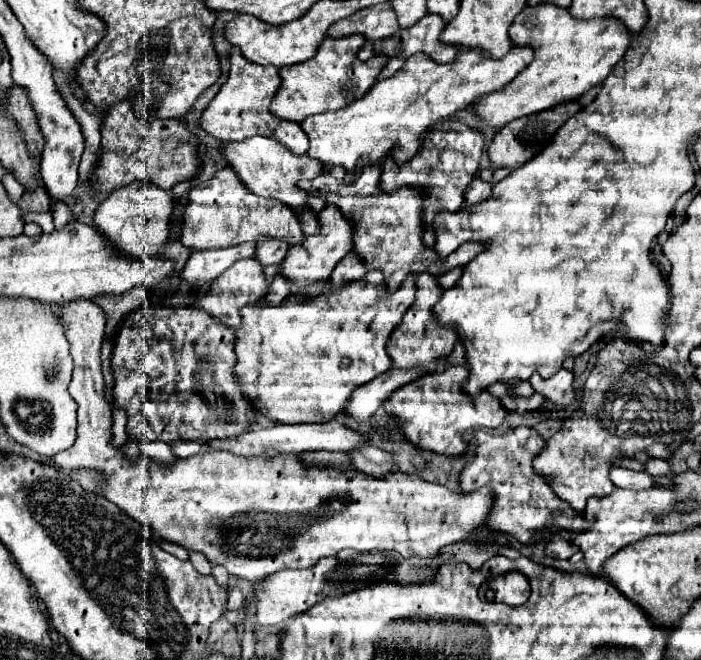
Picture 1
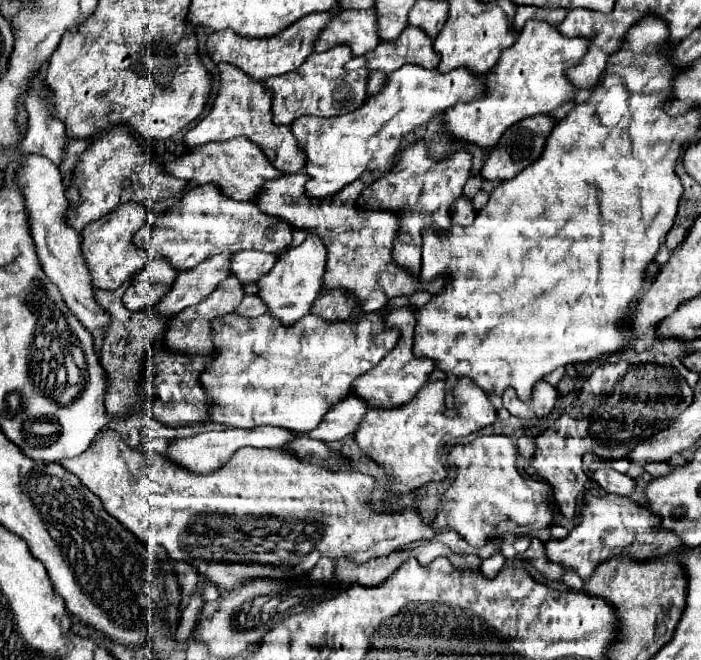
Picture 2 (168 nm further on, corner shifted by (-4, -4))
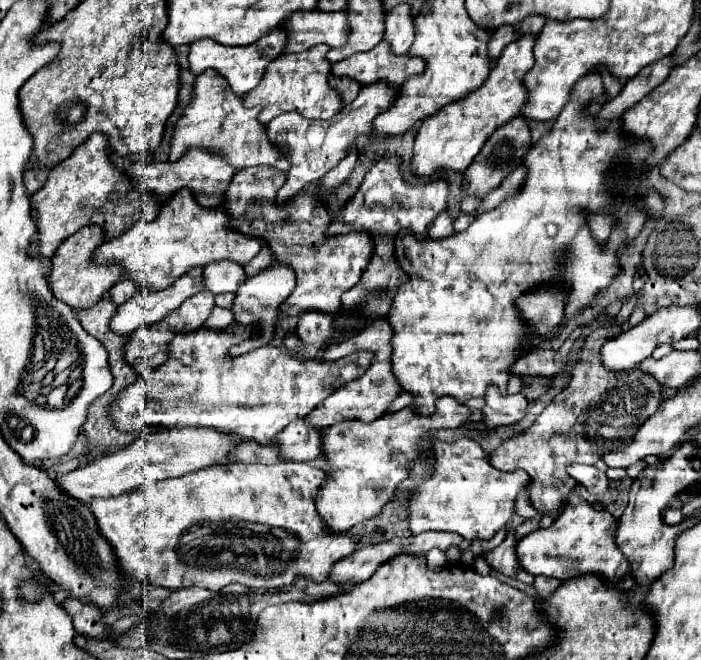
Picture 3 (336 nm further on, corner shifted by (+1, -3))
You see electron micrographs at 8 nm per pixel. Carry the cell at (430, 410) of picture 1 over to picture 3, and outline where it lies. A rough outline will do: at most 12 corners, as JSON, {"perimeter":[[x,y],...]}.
{"perimeter":[[439,398],[321,432],[329,480],[315,506],[333,534],[381,512],[409,478],[417,440],[459,428]]}

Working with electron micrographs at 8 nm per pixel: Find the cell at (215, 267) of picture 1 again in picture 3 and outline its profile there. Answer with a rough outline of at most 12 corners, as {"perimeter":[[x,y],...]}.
{"perimeter":[[189,270],[161,292],[137,292],[109,322],[127,336],[157,324],[201,292],[201,270]]}

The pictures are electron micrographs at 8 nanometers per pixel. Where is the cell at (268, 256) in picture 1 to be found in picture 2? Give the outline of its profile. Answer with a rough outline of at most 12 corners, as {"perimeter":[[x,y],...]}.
{"perimeter":[[262,251],[232,255],[232,273],[256,283],[278,255]]}

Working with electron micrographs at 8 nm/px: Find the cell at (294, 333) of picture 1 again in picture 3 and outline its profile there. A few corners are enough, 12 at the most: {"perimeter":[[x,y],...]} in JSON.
{"perimeter":[[175,334],[111,402],[119,432],[203,426],[267,446],[373,358],[303,362]]}

